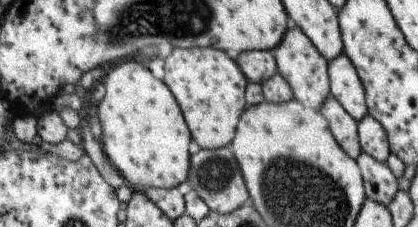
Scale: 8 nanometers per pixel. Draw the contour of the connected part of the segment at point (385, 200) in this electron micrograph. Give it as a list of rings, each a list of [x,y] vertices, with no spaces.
[[[365,152],[356,157],[362,177],[362,186],[366,198],[387,206],[397,189],[397,180],[386,162],[373,159]]]

